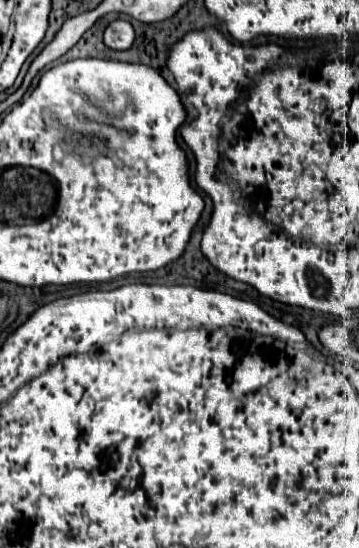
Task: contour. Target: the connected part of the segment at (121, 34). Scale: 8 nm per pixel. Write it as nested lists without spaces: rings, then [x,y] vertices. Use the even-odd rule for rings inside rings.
[[[123,19],[109,23],[109,27],[105,29],[105,35],[103,35],[105,45],[109,45],[111,49],[119,49],[119,51],[129,49],[133,45],[133,39],[135,39],[133,25]]]

